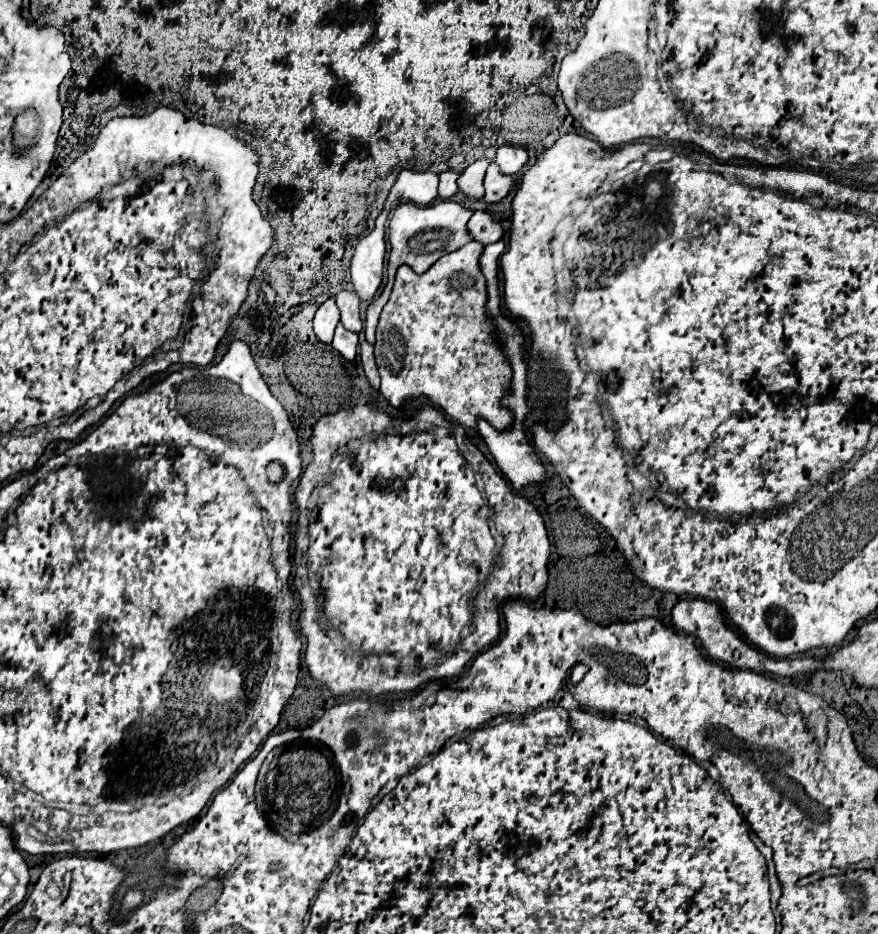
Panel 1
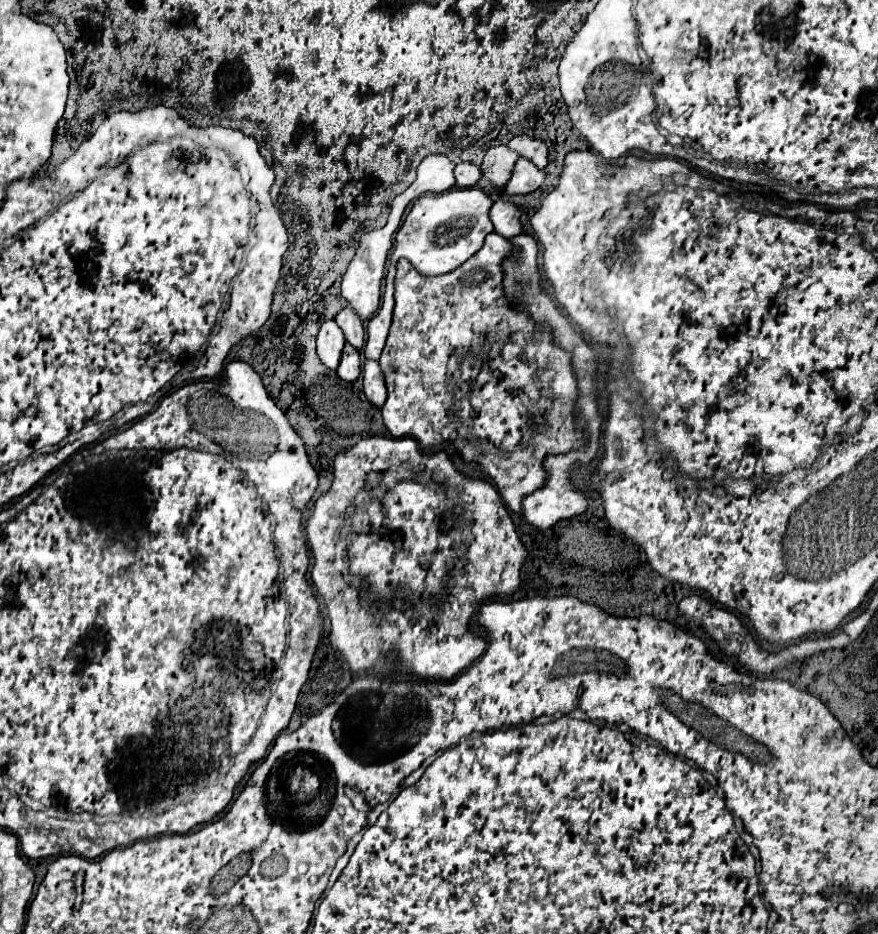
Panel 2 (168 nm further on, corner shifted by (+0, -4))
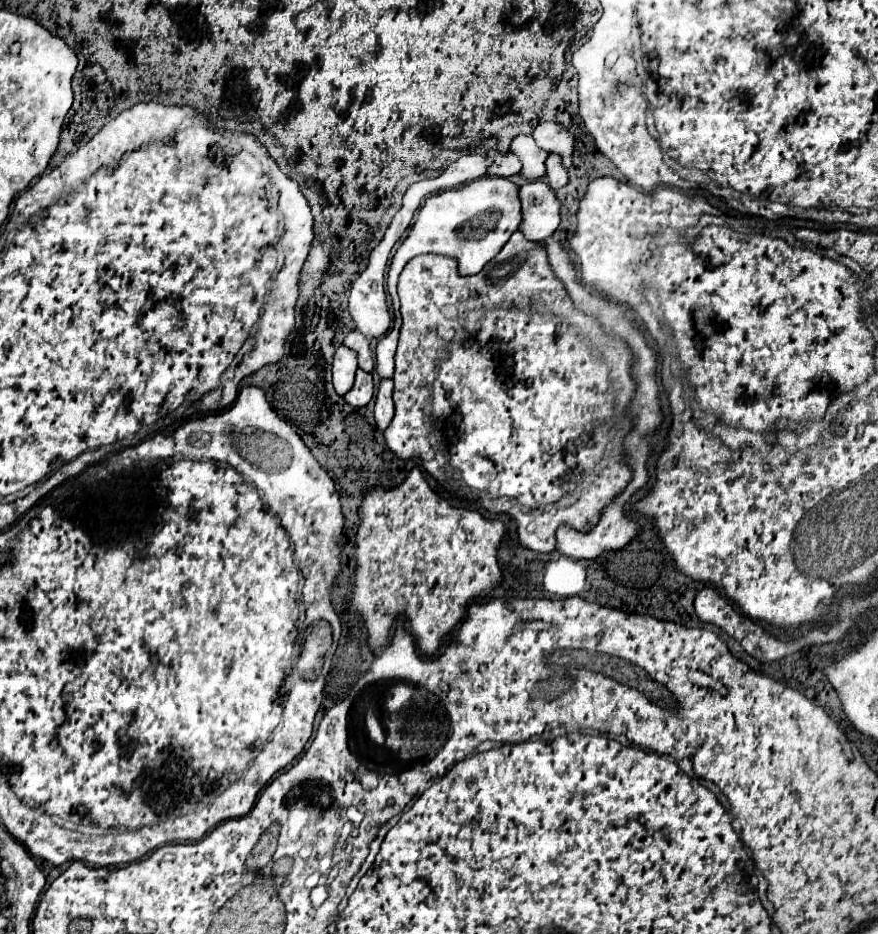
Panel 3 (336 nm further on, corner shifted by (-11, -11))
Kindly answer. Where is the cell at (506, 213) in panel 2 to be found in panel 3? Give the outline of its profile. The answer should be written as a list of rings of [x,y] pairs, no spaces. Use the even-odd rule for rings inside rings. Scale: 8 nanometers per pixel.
[[[531,181],[521,187],[523,223],[521,231],[531,241],[545,241],[561,223],[561,203],[553,189],[543,181]]]

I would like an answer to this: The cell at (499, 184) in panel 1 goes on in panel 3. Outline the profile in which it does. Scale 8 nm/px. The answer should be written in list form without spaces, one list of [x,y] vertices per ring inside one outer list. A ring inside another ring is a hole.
[[[551,153],[547,159],[547,181],[549,181],[549,187],[555,191],[561,189],[563,185],[567,185],[567,181],[569,181],[567,169],[563,167],[561,157],[557,157],[555,153]]]

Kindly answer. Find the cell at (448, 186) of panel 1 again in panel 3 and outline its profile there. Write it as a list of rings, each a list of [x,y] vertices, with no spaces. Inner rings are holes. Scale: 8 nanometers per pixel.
[[[497,153],[493,165],[491,165],[489,171],[487,171],[487,175],[495,175],[495,177],[511,177],[511,175],[517,175],[519,171],[521,171],[521,161],[517,159],[517,155],[509,153],[509,157],[507,157],[507,155]]]

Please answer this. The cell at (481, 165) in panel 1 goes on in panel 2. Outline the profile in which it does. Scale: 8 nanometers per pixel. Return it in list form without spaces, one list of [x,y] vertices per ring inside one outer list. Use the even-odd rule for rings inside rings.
[[[506,146],[490,148],[484,156],[482,166],[480,166],[482,168],[482,178],[492,182],[496,188],[502,188],[508,182],[516,160],[518,160],[518,154],[508,150]]]

